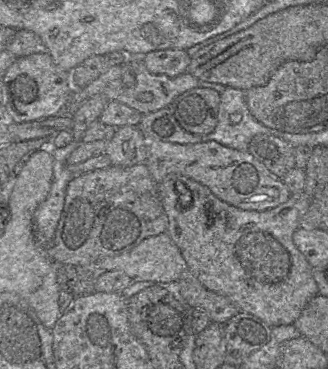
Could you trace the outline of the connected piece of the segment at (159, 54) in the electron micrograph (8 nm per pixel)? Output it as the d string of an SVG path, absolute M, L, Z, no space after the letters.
M183 49L156 50L144 55L144 63L150 73L169 77L186 73L190 62L191 56Z

